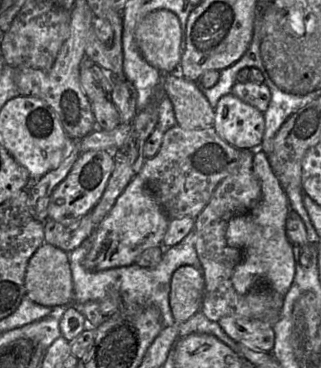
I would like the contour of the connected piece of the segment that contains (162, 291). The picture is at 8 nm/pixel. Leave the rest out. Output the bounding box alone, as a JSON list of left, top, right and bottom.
[68,228,204,327]

